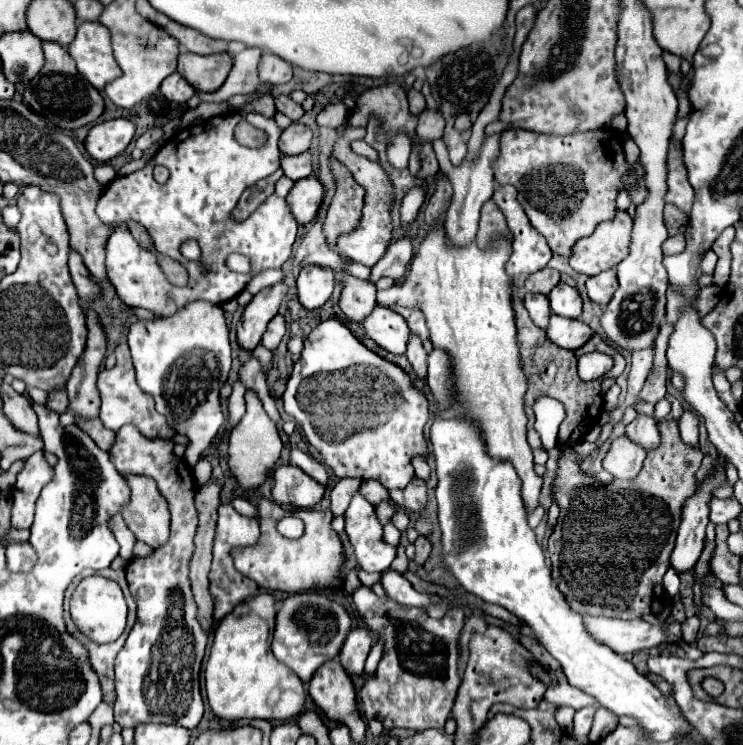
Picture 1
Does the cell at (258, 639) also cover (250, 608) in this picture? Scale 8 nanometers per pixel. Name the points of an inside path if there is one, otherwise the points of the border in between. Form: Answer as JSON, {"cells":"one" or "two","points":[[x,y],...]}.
{"cells":"one","points":[[248,624]]}

